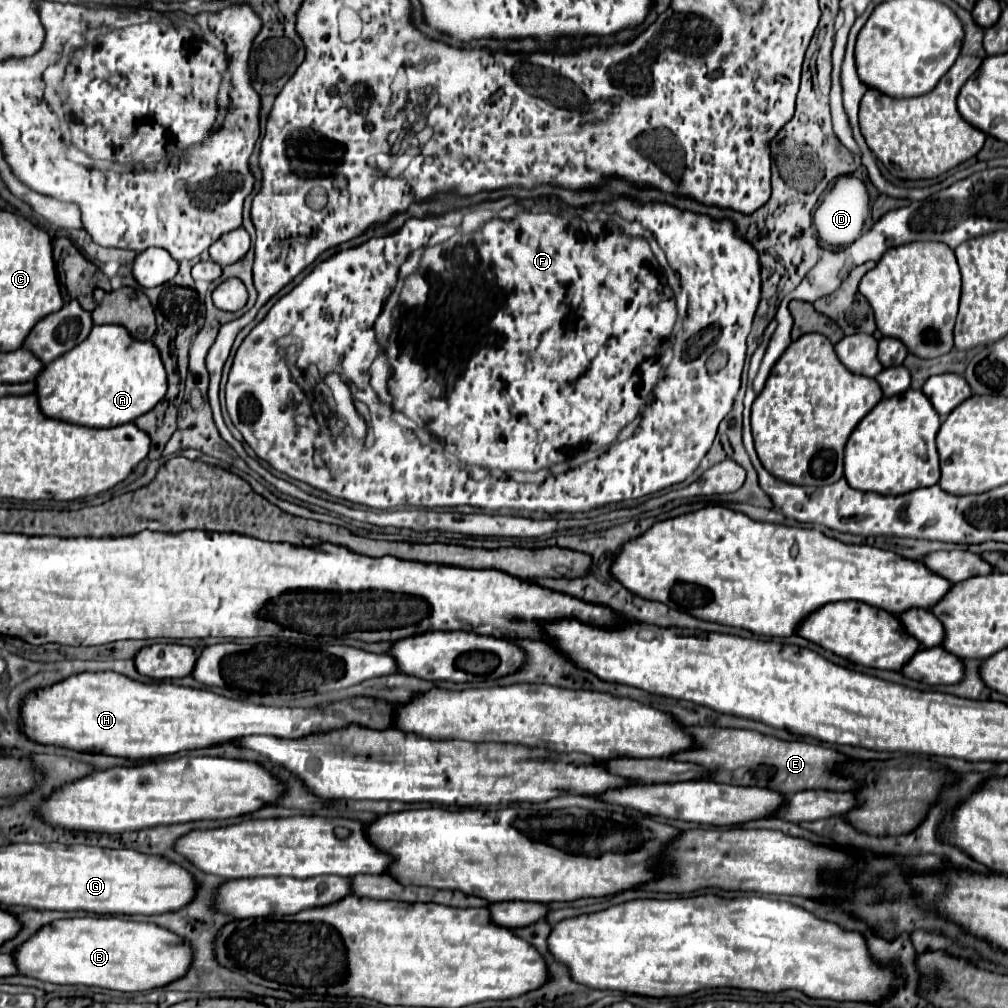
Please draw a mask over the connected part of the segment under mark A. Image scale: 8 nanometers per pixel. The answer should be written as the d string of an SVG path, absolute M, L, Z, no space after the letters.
M93 326L87 340L77 348L45 364L35 384L39 408L47 418L109 428L133 422L149 412L167 392L167 374L159 352L149 342L131 340L123 326Z

